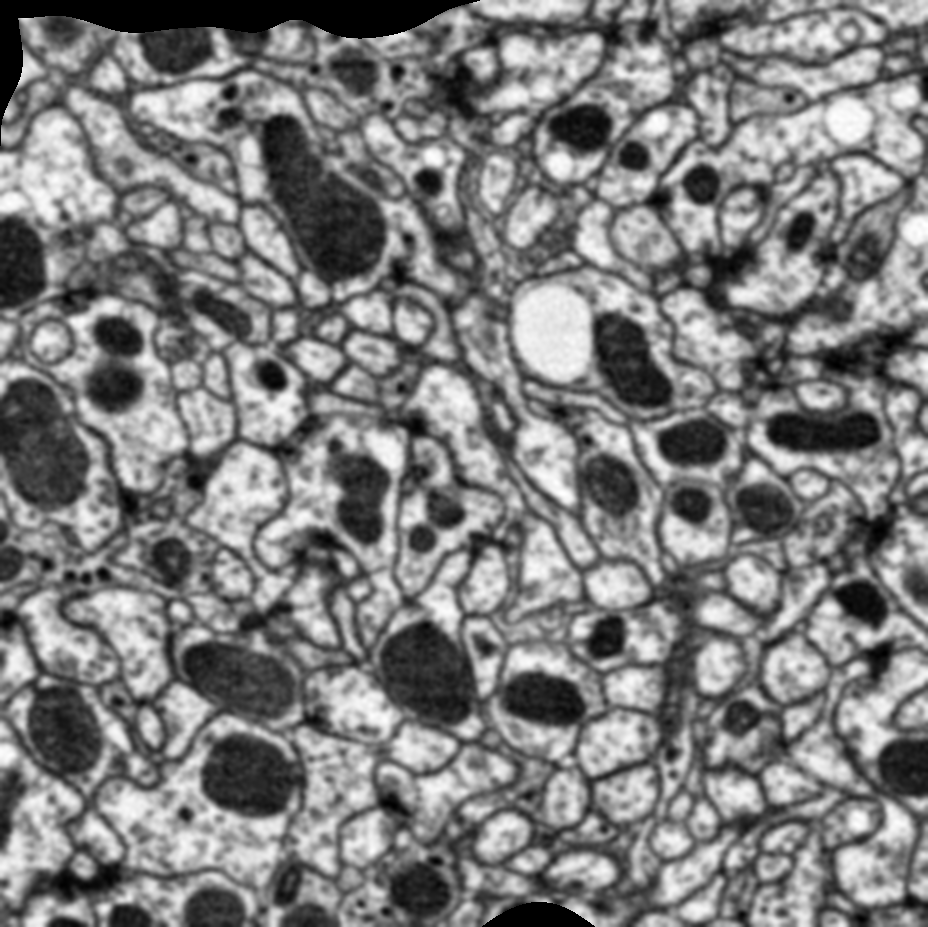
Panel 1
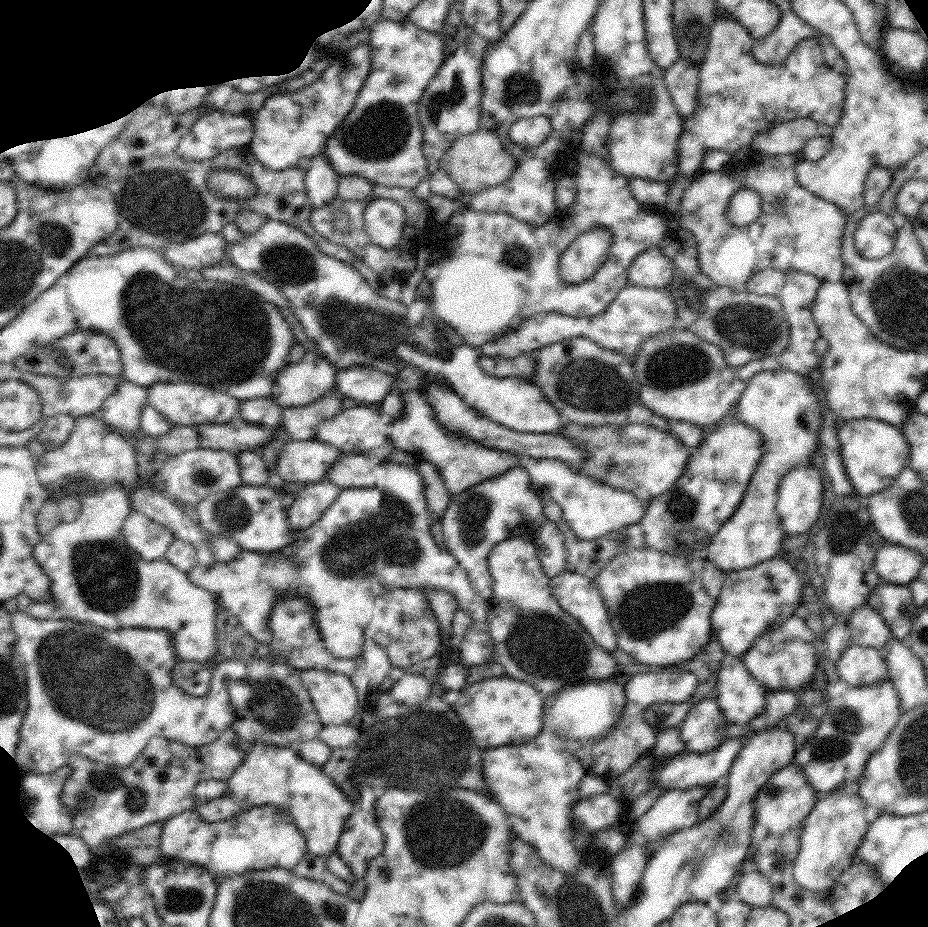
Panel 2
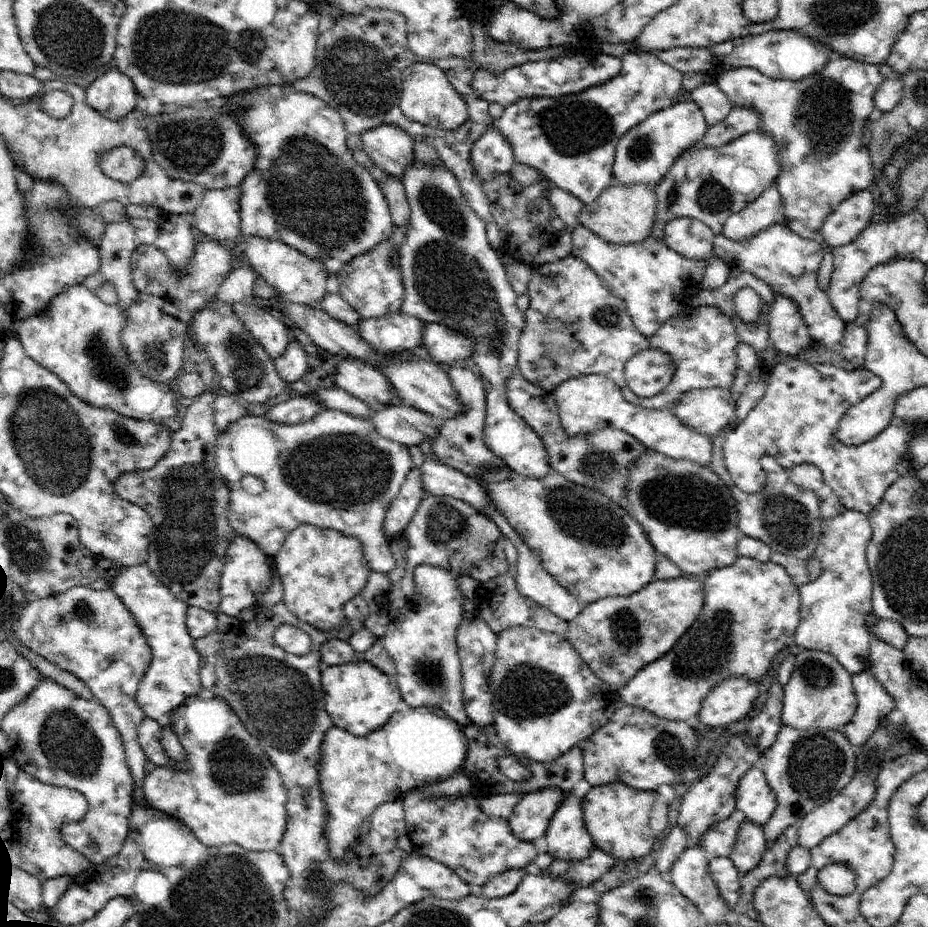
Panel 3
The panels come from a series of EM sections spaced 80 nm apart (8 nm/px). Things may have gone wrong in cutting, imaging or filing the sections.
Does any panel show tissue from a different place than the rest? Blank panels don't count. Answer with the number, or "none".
none

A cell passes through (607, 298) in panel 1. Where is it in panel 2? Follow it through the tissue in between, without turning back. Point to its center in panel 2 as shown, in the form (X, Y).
(489, 273)

